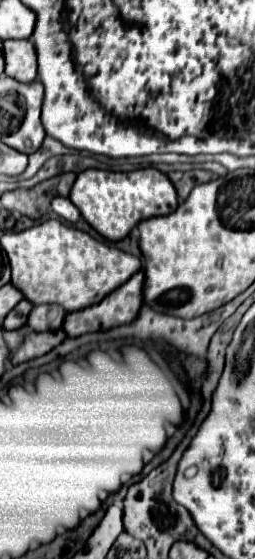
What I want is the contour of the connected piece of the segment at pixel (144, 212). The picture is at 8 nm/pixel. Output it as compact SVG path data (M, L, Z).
M89 168L77 174L69 200L79 208L81 216L111 242L123 240L141 220L165 216L177 208L177 192L171 180L157 168L139 168L133 172L107 172Z

